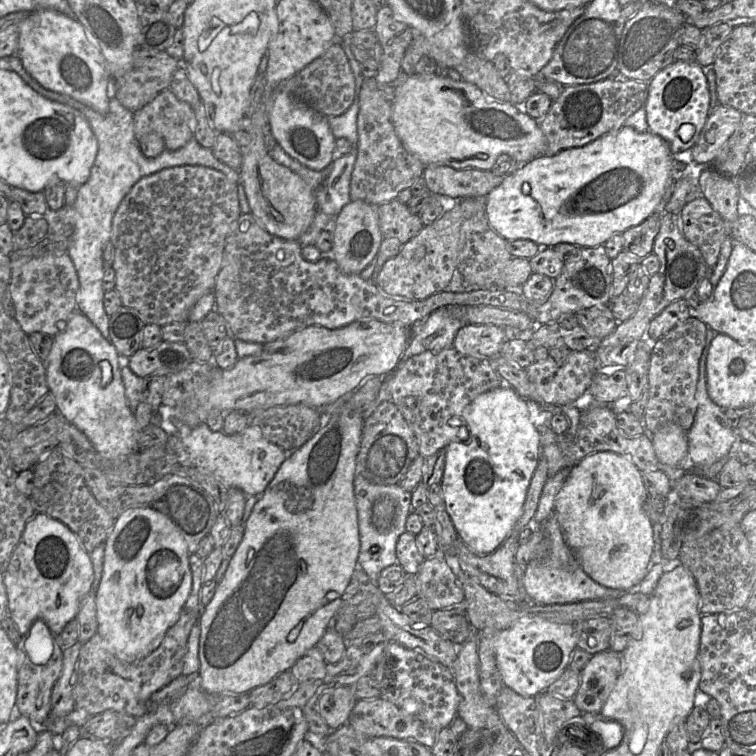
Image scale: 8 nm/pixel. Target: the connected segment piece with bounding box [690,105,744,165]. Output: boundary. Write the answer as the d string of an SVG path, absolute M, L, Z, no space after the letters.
M719 105L714 108L697 143L690 149L690 161L695 165L711 165L739 128L743 115L729 106Z

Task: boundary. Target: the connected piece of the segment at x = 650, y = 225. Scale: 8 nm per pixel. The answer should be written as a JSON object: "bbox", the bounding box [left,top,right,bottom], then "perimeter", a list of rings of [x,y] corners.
{"bbox":[624,214,661,259],"perimeter":[[[652,214],[637,226],[625,230],[624,250],[633,253],[639,259],[652,253],[654,241],[661,226],[661,214]]]}

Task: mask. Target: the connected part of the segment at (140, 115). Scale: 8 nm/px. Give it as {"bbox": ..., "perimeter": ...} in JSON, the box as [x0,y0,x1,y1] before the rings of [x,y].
{"bbox":[133,89,194,150],"perimeter":[[[166,89],[133,113],[133,126],[138,141],[155,133],[163,138],[165,149],[177,150],[193,137],[194,112],[171,89]]]}

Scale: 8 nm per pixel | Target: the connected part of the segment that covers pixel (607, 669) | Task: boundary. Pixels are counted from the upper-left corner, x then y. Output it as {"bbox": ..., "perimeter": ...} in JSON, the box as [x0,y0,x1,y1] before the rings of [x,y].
{"bbox":[573,650,621,714],"perimeter":[[[613,650],[592,655],[581,670],[579,688],[573,698],[582,713],[600,714],[621,671],[621,653]]]}

